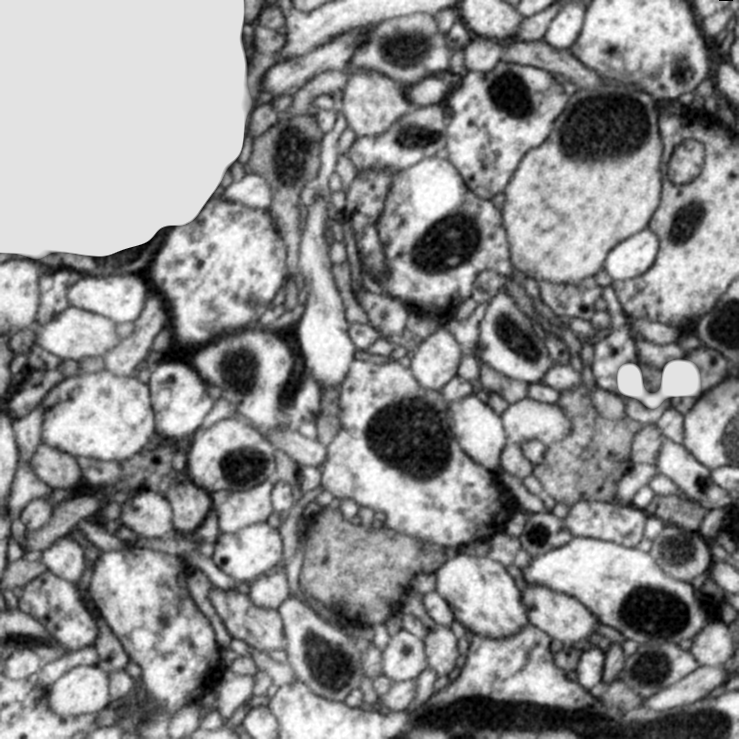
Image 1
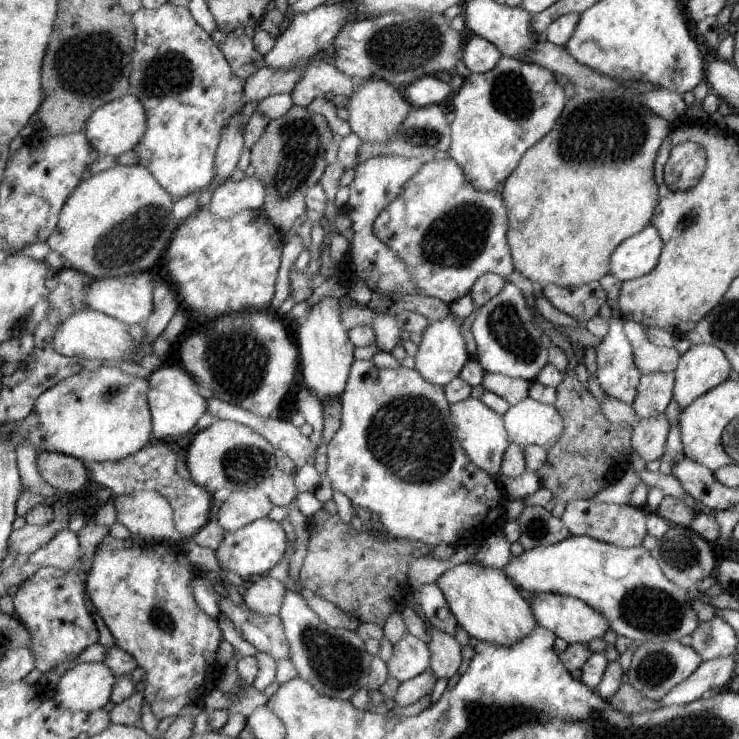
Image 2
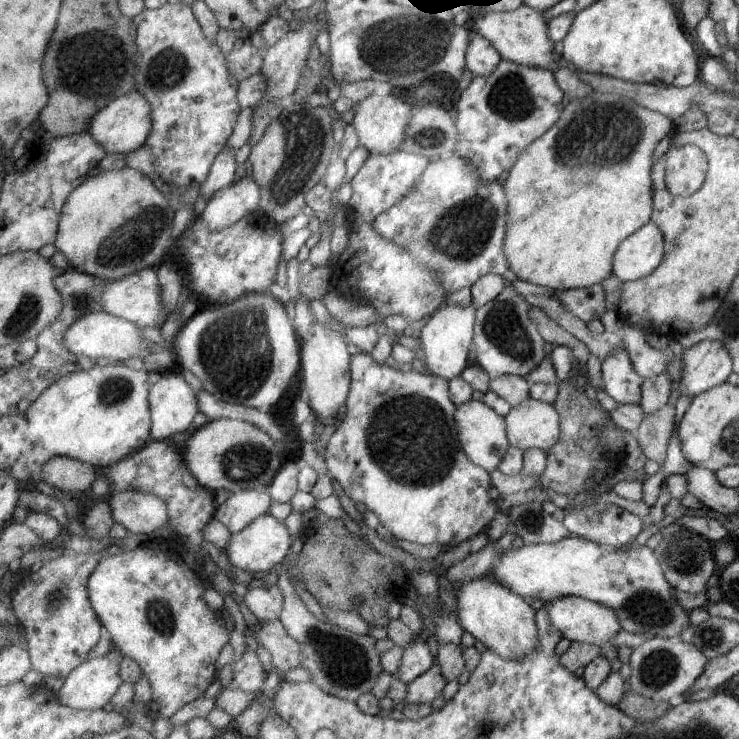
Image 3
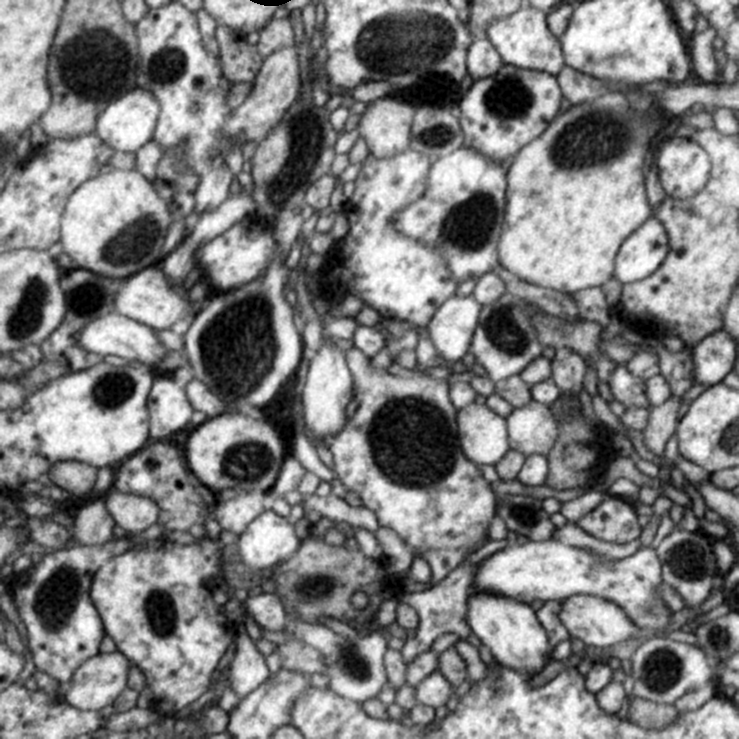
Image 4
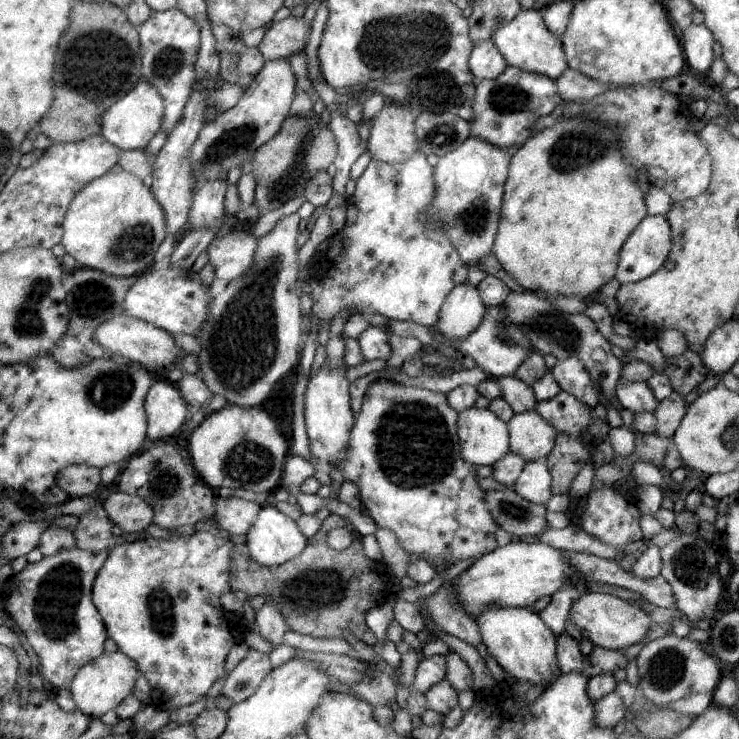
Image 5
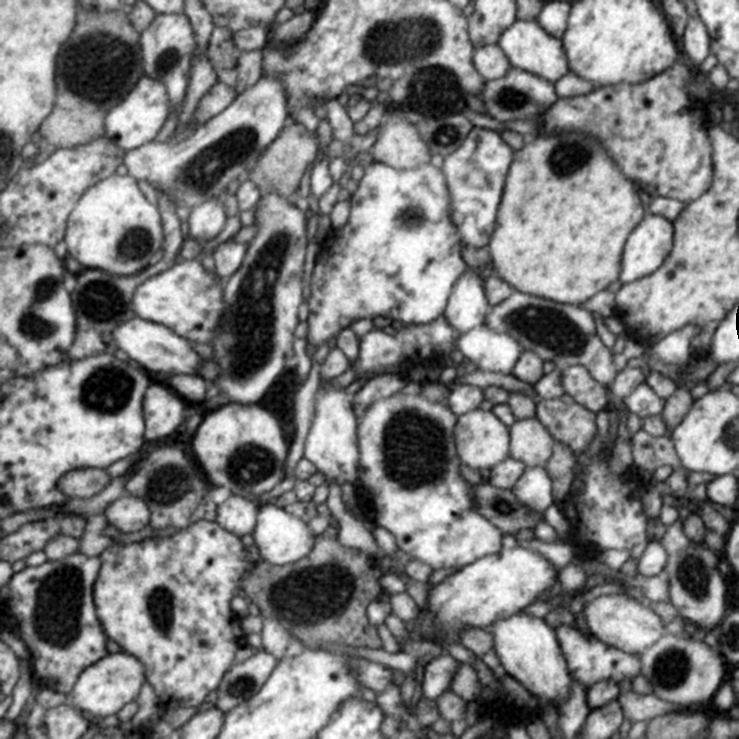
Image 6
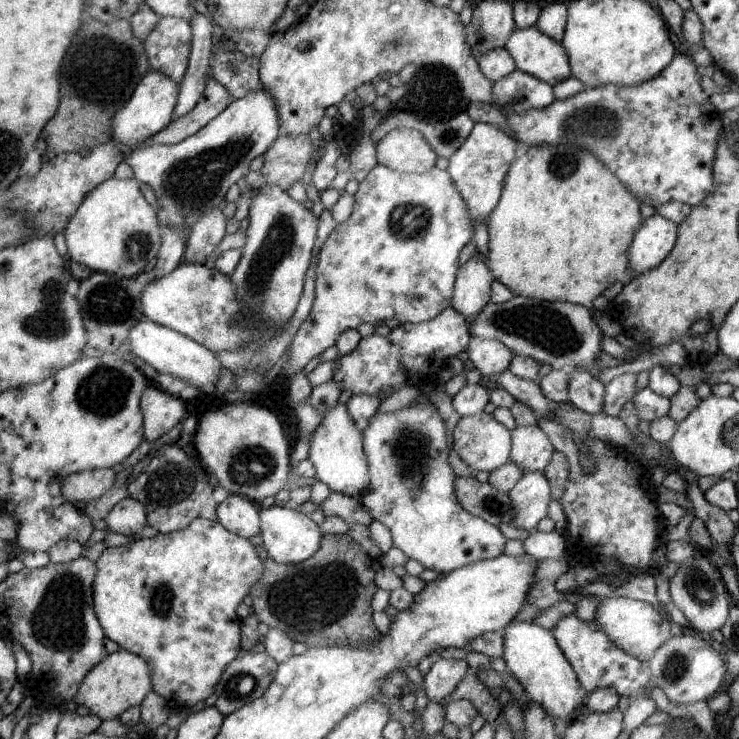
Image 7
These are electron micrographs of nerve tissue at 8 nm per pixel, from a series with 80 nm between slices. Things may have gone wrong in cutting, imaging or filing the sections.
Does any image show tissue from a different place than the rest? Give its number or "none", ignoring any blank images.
none

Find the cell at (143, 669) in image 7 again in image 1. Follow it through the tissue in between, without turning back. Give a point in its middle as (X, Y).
(86, 690)

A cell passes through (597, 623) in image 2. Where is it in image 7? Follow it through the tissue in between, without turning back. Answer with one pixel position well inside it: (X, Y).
(636, 627)

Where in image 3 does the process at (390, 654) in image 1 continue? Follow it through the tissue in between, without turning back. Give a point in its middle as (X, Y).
(415, 660)

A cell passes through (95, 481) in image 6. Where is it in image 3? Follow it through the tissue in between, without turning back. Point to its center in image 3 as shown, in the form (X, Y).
(70, 476)

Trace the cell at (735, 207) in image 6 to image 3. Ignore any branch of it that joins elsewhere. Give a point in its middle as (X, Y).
(704, 243)

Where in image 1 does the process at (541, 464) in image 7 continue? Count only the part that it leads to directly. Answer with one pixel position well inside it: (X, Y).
(525, 422)

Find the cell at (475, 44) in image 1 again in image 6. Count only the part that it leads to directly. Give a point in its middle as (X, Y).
(492, 63)

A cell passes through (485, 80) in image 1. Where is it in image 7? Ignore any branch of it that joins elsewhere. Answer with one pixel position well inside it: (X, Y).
(518, 92)

